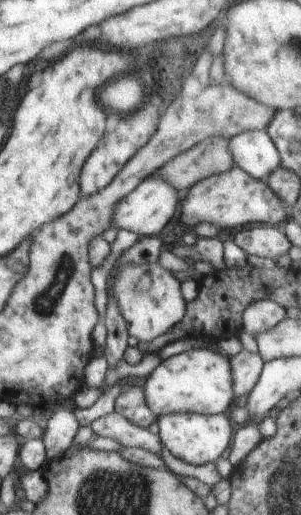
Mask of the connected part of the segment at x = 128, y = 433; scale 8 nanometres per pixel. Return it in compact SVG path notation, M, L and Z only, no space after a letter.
M117 410L95 418L91 424L94 437L110 437L121 445L129 448L143 448L152 451L162 459L160 437L151 433L148 428L142 428L132 421L126 420Z

